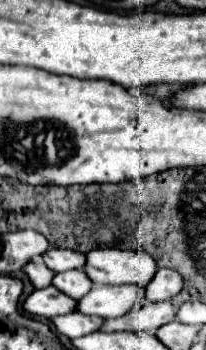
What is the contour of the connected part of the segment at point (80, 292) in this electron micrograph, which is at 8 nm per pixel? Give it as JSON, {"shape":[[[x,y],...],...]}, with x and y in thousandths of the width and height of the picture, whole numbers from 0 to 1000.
{"shape":[[[325,771],[267,783],[257,817],[364,857],[393,857],[422,834],[451,829],[461,811],[432,800],[432,789],[403,771]]]}

